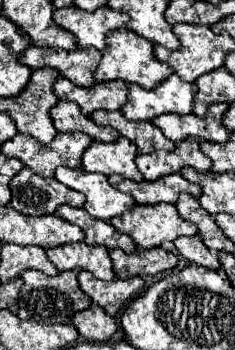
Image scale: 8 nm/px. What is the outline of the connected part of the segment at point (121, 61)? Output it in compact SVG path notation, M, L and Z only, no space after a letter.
M121 28L113 34L109 34L109 48L103 52L101 64L97 68L97 82L105 82L105 80L125 80L125 82L133 82L139 84L143 88L155 88L159 86L161 80L169 78L173 74L173 68L169 64L163 64L155 58L153 54L153 42L147 40L145 36Z

